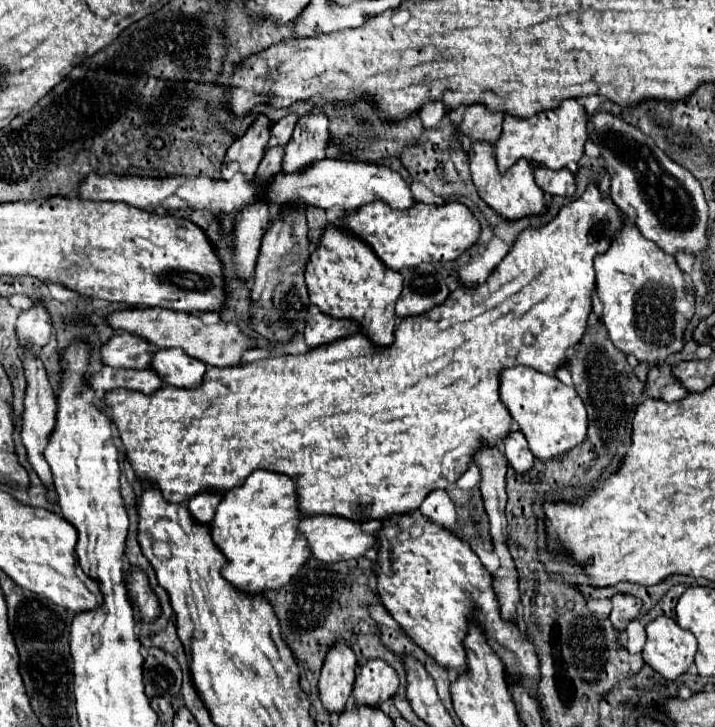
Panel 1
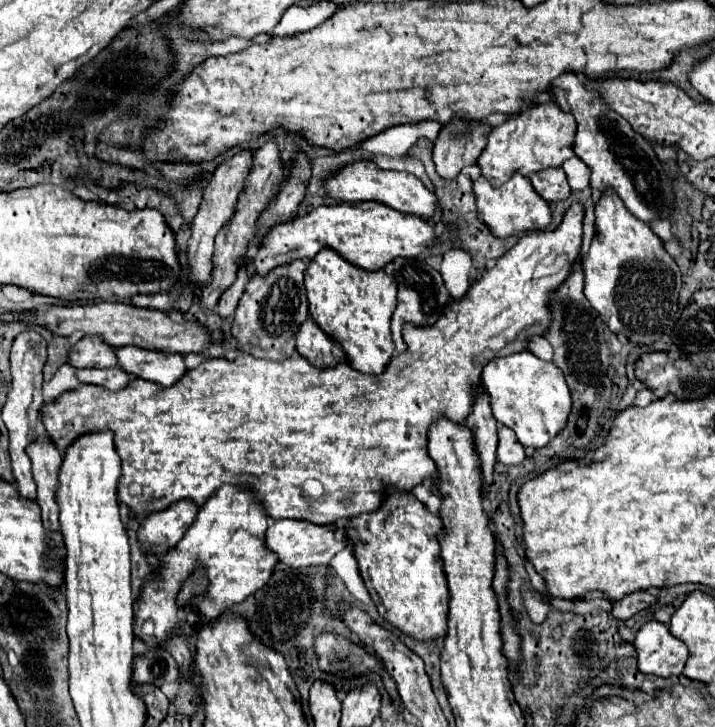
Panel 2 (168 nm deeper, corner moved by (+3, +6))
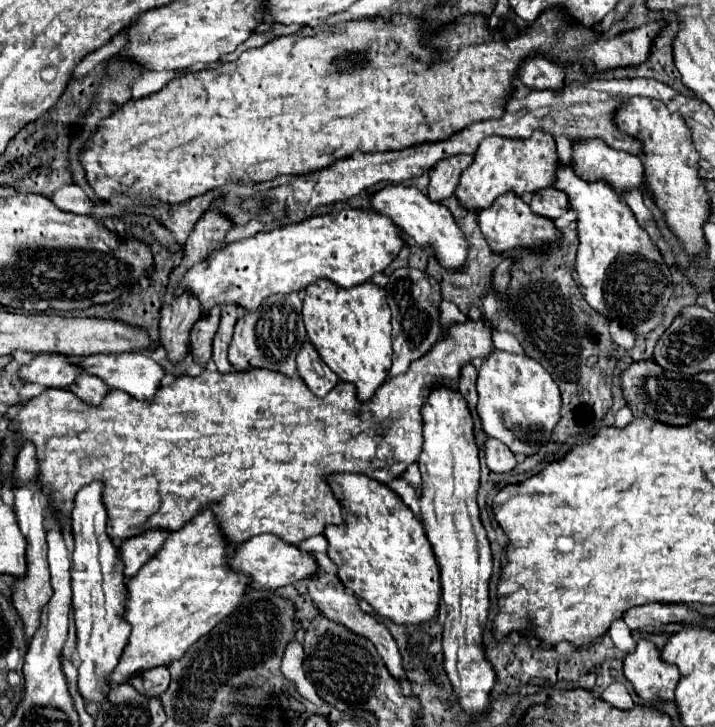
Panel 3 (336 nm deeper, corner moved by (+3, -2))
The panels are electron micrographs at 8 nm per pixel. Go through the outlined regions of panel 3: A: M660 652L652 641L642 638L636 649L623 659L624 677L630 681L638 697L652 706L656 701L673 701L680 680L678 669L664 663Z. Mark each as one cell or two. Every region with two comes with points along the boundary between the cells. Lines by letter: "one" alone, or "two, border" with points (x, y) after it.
A: one

